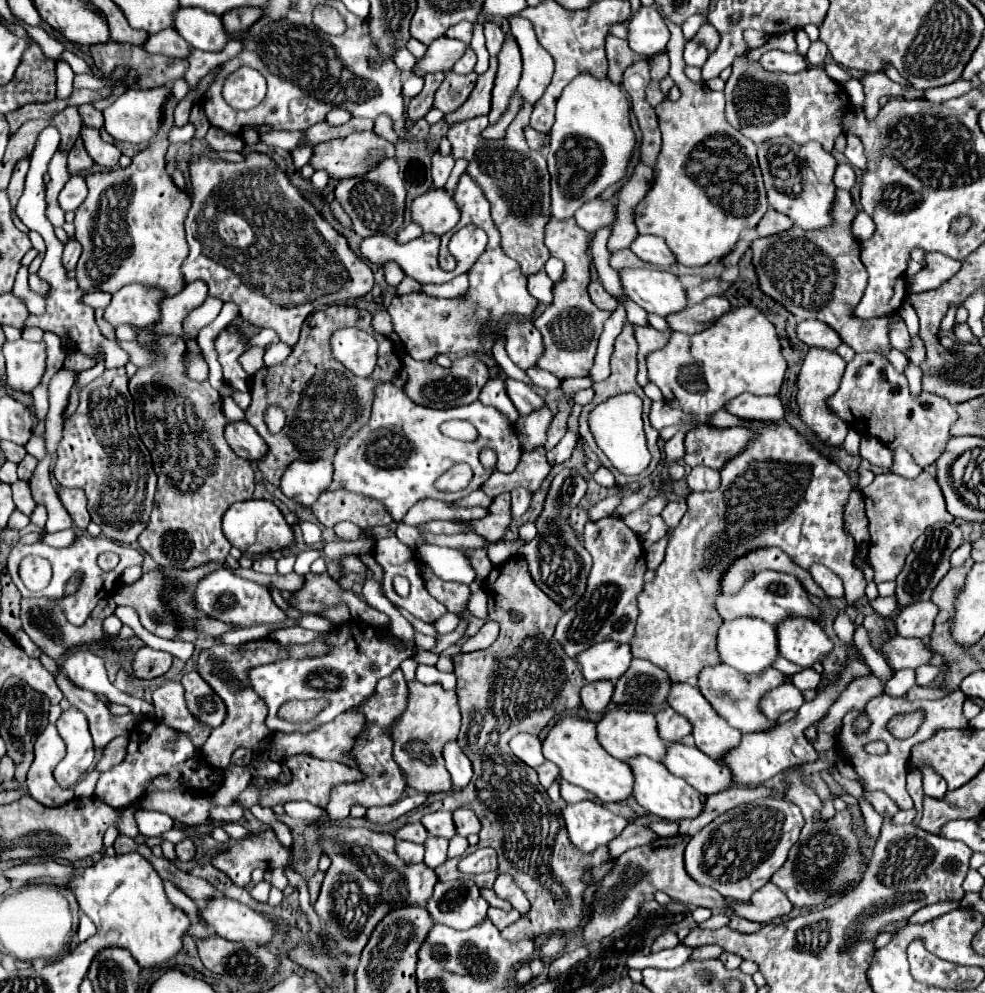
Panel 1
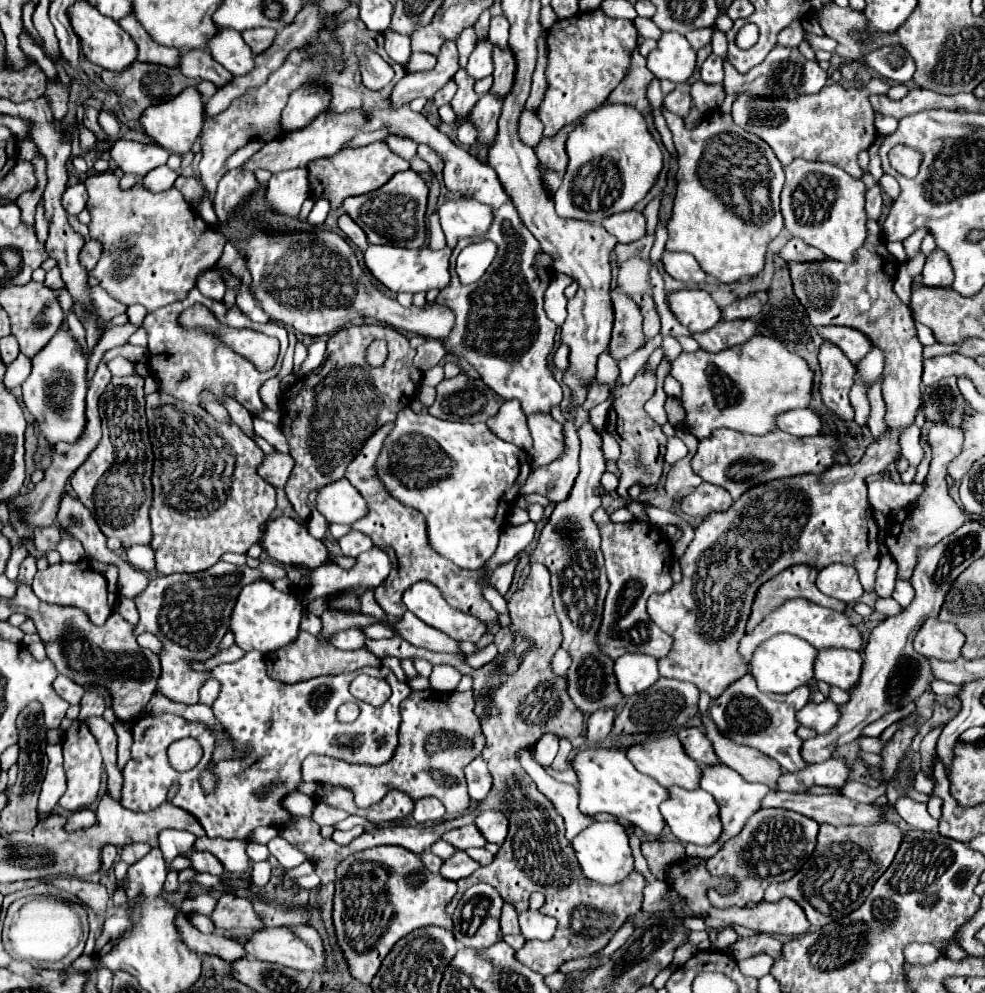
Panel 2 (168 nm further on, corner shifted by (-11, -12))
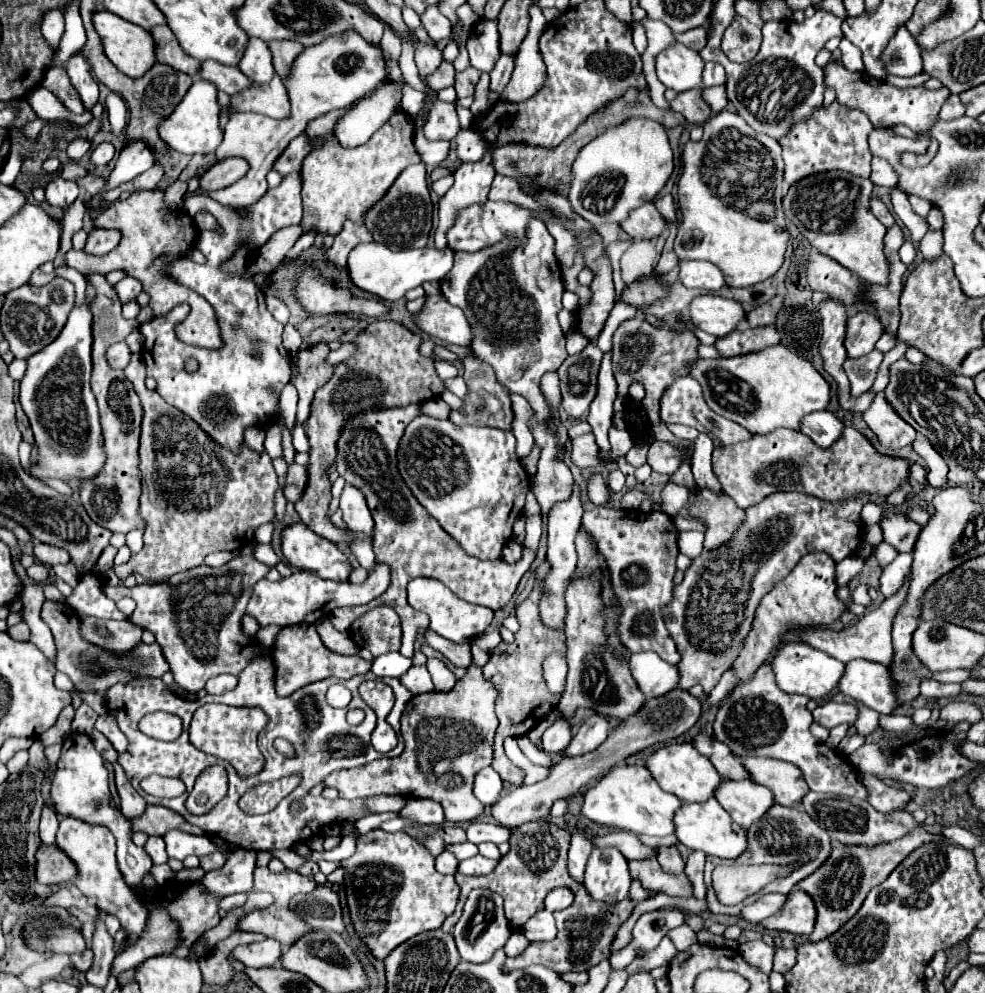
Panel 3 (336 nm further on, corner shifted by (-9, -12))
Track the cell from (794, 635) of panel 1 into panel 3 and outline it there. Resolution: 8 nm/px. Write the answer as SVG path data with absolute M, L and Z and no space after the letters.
M854 659L854 661L846 663L846 671L840 679L838 691L854 697L856 701L864 703L866 707L870 707L882 715L888 715L896 709L896 695L892 691L892 679L888 677L888 669L880 663L872 663L872 661L864 661L864 659Z

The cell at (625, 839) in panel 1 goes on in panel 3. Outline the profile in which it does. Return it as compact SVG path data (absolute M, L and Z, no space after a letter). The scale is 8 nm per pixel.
M658 847L656 851L656 861L660 863L662 871L668 875L680 875L684 869L684 861L678 853L676 847Z

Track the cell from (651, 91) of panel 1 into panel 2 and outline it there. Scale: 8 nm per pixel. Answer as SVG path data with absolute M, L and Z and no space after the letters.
M676 87L672 93L668 93L664 97L664 105L668 111L672 111L680 117L686 117L690 113L690 107L692 107L692 97L686 91L682 91L680 87Z

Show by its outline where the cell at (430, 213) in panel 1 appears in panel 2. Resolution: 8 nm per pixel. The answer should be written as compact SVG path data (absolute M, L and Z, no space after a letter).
M476 199L446 201L438 213L450 249L454 249L464 237L484 237L490 229L490 223L494 221L492 207L486 207Z

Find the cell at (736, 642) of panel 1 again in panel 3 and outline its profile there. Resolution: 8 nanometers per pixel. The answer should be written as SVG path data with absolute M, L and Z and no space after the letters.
M800 641L782 643L768 663L774 671L776 685L784 693L802 693L802 695L808 695L810 699L828 697L832 691L838 689L838 679L844 675L844 663L840 663L838 659L826 655L824 651L810 647L806 643L800 643Z

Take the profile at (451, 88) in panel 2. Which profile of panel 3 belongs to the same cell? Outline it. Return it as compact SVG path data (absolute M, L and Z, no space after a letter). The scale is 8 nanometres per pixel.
M440 63L440 67L426 77L426 81L434 91L440 91L444 87L452 87L454 85L454 73L456 71L454 71L452 63Z

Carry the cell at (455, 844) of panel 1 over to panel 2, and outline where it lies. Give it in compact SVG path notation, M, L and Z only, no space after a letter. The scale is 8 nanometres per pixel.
M472 847L472 849L466 849L466 853L474 859L474 861L478 861L480 865L488 865L492 859L494 859L494 855L488 851L488 849L484 849L484 847Z

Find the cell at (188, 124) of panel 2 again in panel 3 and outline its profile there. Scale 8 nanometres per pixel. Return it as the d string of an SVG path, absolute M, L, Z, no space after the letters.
M196 79L192 87L188 89L188 95L176 105L172 115L162 119L158 123L158 133L164 143L184 155L196 155L196 153L214 153L216 147L222 143L222 131L218 131L218 115L222 107L216 99L216 87L208 81Z

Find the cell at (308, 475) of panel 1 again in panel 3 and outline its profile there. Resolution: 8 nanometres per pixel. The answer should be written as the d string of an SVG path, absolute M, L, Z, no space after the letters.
M346 485L342 495L340 495L340 509L344 515L344 523L354 529L354 531L364 531L364 533L372 533L374 521L372 515L368 511L366 499L362 495L362 491L358 491L352 485Z

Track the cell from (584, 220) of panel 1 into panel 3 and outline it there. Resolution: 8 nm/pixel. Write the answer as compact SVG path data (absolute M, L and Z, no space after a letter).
M646 203L642 207L636 207L628 219L624 219L620 223L620 227L634 239L654 239L660 235L660 231L664 229L664 219L660 217L660 213L656 211L656 207L652 203Z

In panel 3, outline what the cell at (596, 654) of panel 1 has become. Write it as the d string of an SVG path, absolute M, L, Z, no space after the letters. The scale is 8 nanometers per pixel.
M634 653L628 657L630 673L646 697L660 697L678 685L678 671L656 653Z

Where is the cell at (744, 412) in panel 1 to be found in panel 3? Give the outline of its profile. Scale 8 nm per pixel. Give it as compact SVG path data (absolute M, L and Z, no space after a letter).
M814 411L800 423L800 433L810 437L818 447L830 447L842 433L844 425L830 411Z

